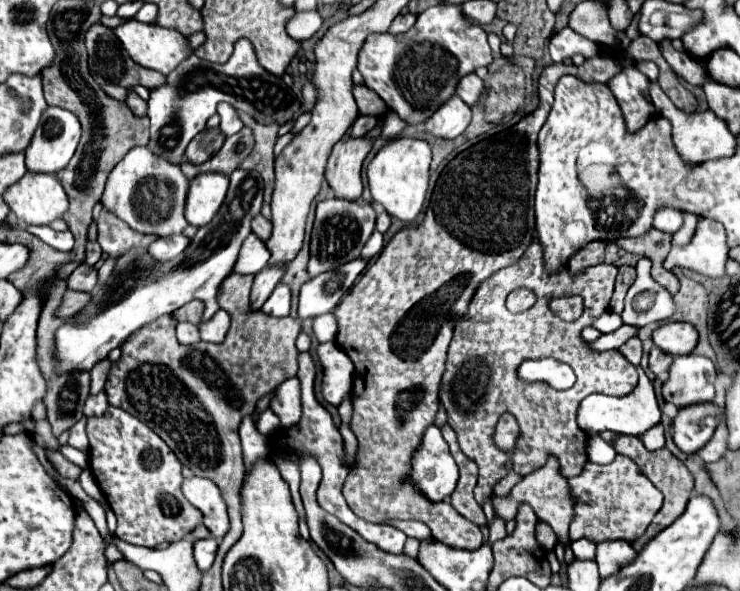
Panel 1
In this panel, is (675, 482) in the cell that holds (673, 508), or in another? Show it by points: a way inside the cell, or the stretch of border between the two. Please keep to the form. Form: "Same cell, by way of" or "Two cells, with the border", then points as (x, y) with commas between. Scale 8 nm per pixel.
Same cell, by way of (677, 496)

